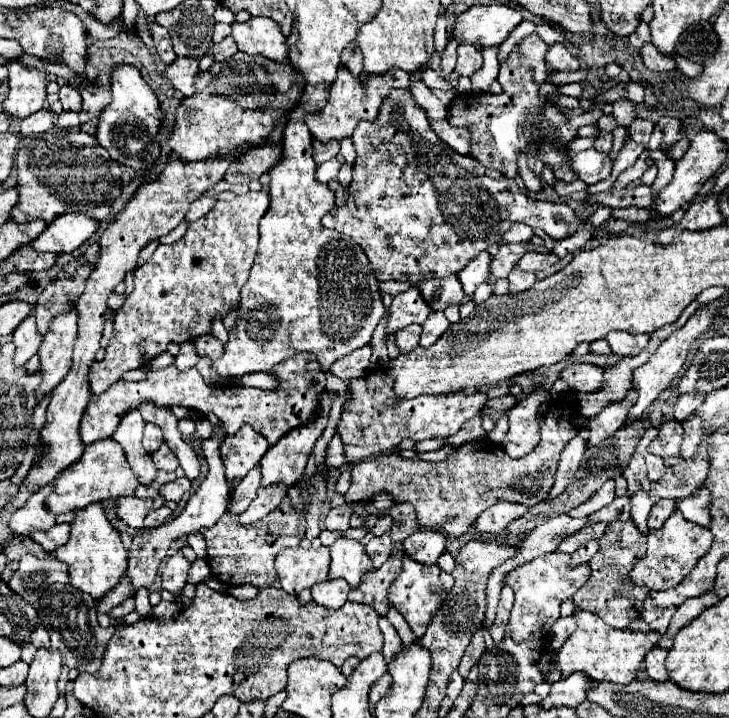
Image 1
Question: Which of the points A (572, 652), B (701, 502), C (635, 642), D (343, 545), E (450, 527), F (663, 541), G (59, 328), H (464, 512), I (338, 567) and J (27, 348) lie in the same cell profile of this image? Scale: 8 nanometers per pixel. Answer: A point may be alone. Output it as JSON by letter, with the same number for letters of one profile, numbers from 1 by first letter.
{"A":1,"B":2,"C":1,"D":3,"E":4,"F":5,"G":6,"H":4,"I":3,"J":7}

